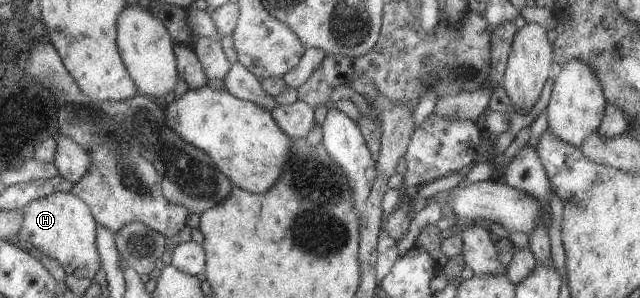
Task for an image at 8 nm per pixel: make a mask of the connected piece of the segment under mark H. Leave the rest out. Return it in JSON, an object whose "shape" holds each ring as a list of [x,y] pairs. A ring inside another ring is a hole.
{"shape":[[[55,192],[26,203],[20,208],[22,222],[18,231],[17,240],[21,244],[29,243],[38,249],[43,256],[54,259],[64,269],[66,275],[74,275],[78,278],[87,278],[93,281],[93,276],[100,271],[100,259],[95,245],[96,221],[87,205],[76,195],[69,192]]]}

